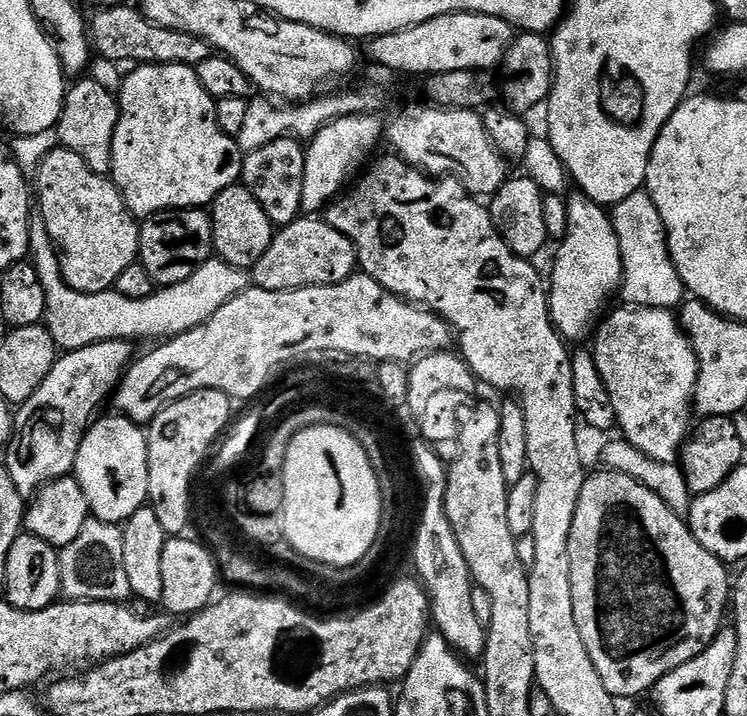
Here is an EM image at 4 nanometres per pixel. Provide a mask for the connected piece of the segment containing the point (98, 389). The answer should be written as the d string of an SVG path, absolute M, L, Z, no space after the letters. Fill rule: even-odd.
M107 340L57 355L54 370L46 374L42 386L14 412L12 438L2 462L10 470L18 494L31 498L50 482L75 469L84 434L101 411L100 403L115 393L116 385L127 372L134 359L132 348L134 344L130 340Z

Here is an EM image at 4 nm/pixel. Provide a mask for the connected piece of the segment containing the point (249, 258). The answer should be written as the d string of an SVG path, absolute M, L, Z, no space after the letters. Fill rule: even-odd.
M237 182L226 186L222 194L218 194L210 205L210 215L212 217L212 247L215 255L221 260L225 260L230 266L251 270L270 250L270 242L274 235L274 225L262 210L262 202L250 194L250 190L244 187L243 183Z

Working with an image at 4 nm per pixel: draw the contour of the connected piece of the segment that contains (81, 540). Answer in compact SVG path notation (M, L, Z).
M90 518L82 526L82 534L60 552L60 590L65 597L77 600L105 600L119 604L132 596L130 578L126 578L126 566L122 563L122 531L115 524Z

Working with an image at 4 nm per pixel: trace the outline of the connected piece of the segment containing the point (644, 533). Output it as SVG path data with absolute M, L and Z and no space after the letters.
M603 471L596 472L593 476L591 473L585 479L582 498L578 498L578 510L574 514L574 526L570 532L570 586L573 590L574 622L577 623L582 642L589 651L594 670L598 672L598 677L602 678L606 690L615 698L640 696L643 692L644 695L651 693L656 683L666 678L666 674L678 670L678 666L686 666L690 658L698 658L698 654L702 654L702 650L706 650L706 646L714 642L720 629L725 627L724 612L726 616L730 608L730 568L723 560L714 558L714 554L710 554L710 550L706 550L706 546L702 546L698 538L694 538L685 517L674 514L674 510L670 510L670 506L666 506L666 502L662 502L662 498L658 498L654 490L642 486L626 474Z

